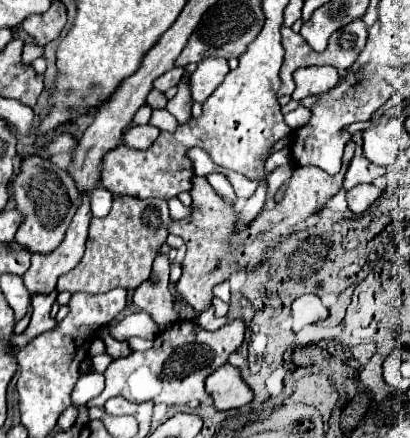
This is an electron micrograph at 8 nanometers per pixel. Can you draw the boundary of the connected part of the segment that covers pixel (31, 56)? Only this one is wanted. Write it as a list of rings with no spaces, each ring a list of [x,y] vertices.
[[[26,43],[22,59],[24,59],[24,63],[32,63],[32,61],[38,59],[42,53],[44,53],[44,47],[42,47],[42,45],[38,47],[38,43]]]

